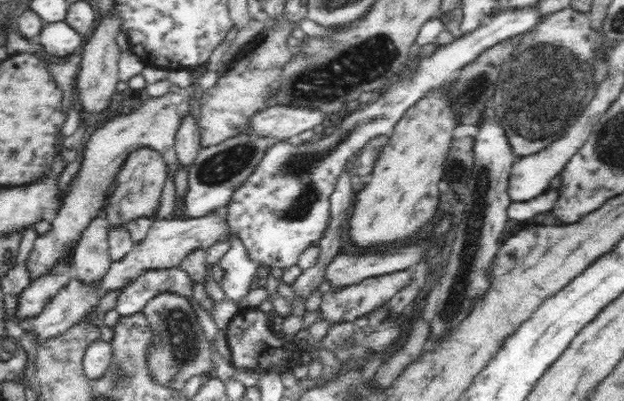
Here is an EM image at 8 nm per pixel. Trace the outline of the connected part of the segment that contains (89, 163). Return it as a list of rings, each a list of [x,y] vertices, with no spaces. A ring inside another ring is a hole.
[[[171,86],[167,94],[159,98],[149,98],[141,108],[129,116],[118,116],[99,127],[82,146],[82,161],[76,176],[69,186],[68,196],[63,206],[57,210],[54,218],[49,220],[51,229],[38,236],[26,266],[29,272],[30,286],[35,279],[51,276],[59,264],[72,260],[77,243],[83,232],[95,217],[103,212],[121,167],[129,153],[143,147],[156,150],[167,160],[168,172],[173,176],[178,163],[174,149],[175,134],[181,121],[189,113],[189,90]]]

